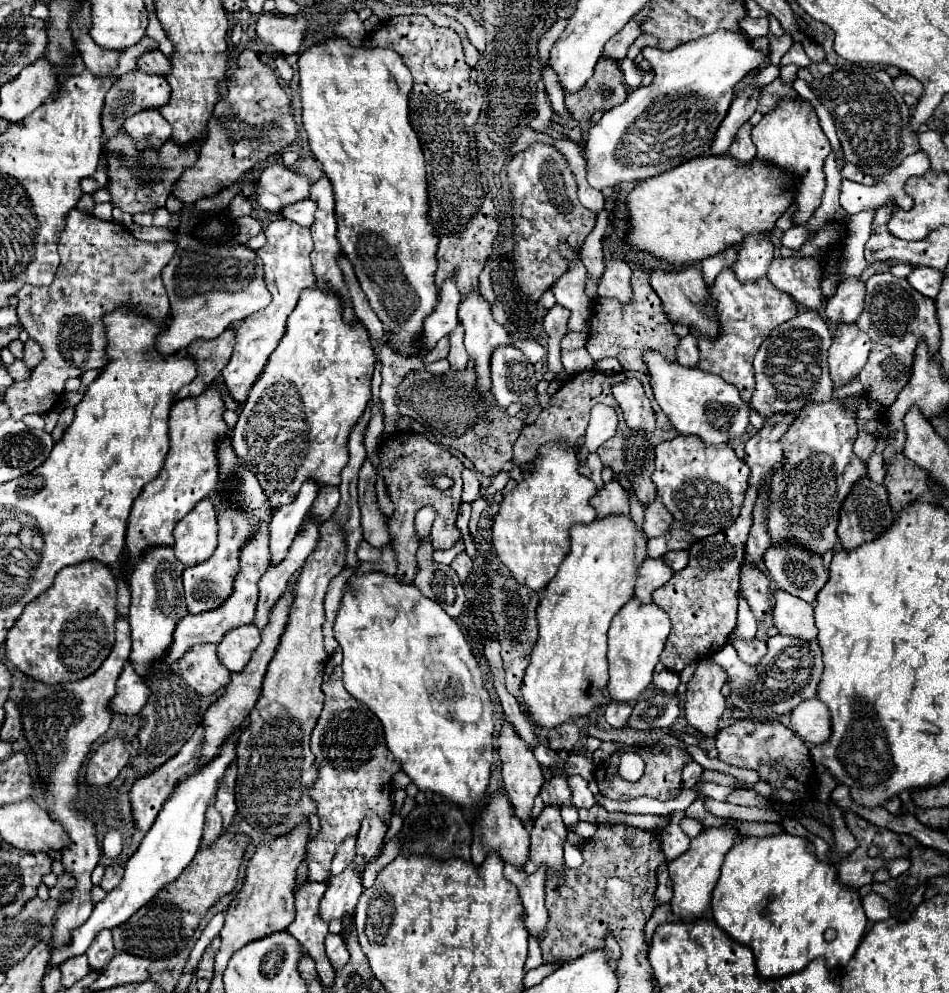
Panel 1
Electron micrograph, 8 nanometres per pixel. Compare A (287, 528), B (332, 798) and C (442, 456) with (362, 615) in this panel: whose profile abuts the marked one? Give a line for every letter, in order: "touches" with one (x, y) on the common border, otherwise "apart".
A: apart
B: touches (368, 708)
C: touches (402, 581)

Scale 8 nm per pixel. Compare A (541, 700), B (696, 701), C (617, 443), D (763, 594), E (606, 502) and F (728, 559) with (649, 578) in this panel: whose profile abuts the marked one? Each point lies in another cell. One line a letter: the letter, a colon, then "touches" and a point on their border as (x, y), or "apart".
A: touches (637, 577)
B: apart
C: apart
D: apart
E: apart
F: touches (661, 586)

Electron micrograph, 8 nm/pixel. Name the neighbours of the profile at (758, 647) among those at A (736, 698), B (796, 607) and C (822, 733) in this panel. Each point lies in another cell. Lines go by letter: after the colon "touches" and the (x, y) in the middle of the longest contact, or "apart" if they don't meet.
A: touches (750, 663)
B: apart
C: apart

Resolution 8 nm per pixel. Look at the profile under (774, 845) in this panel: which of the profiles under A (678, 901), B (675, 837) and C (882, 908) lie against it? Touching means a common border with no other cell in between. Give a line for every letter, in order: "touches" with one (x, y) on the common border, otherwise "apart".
A: touches (719, 874)
B: apart
C: touches (864, 911)

